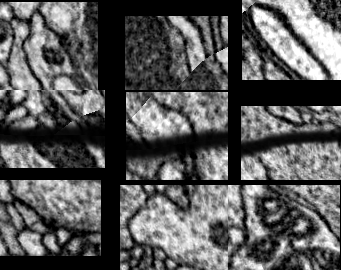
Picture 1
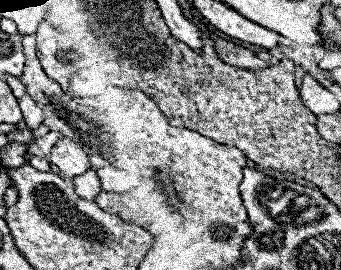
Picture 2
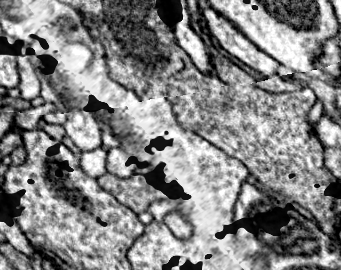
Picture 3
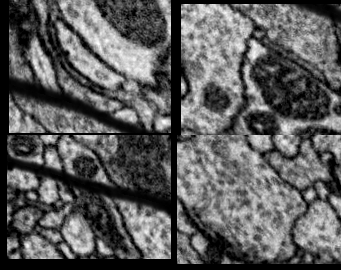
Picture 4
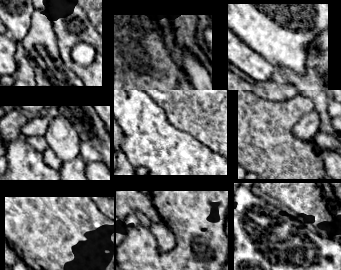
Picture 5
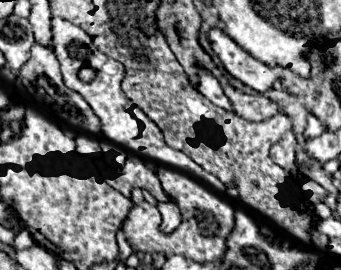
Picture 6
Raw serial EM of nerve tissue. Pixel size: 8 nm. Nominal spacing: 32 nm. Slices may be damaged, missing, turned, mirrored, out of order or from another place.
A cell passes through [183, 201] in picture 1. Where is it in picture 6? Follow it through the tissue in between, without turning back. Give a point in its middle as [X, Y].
[171, 218]

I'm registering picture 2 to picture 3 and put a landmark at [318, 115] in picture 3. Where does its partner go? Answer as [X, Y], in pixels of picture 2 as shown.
[301, 85]

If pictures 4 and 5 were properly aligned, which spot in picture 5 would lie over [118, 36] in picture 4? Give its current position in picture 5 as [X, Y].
[272, 26]

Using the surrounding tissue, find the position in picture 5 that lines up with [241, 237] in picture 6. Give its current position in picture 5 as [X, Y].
[239, 253]

